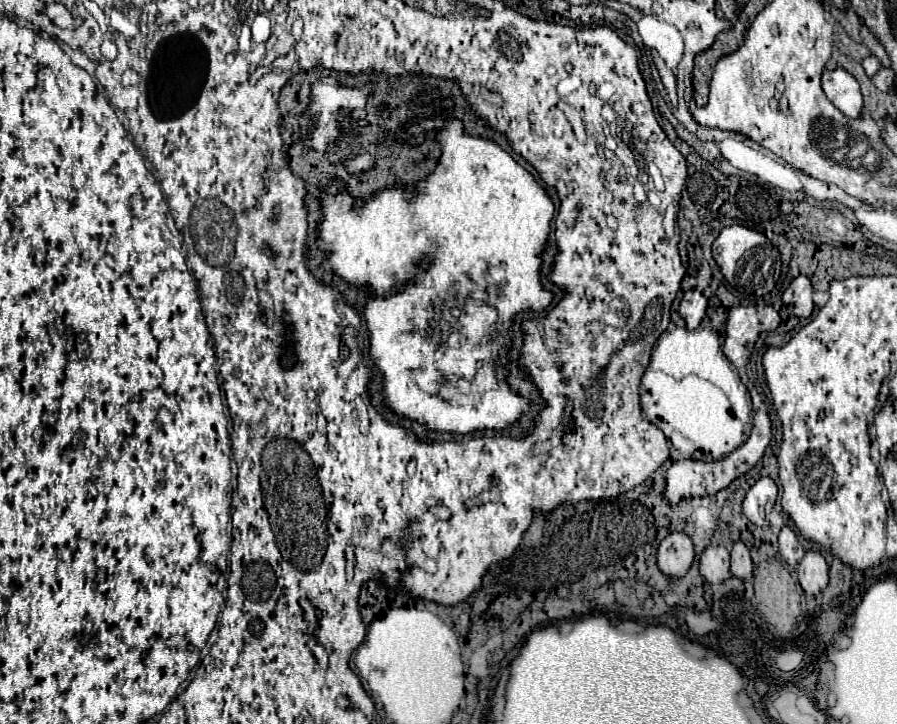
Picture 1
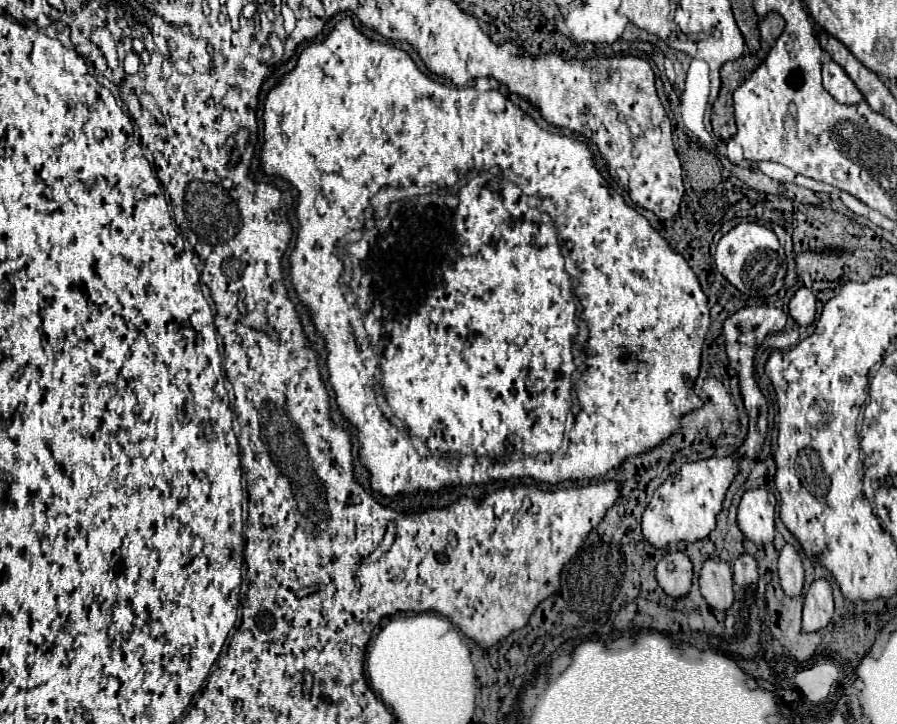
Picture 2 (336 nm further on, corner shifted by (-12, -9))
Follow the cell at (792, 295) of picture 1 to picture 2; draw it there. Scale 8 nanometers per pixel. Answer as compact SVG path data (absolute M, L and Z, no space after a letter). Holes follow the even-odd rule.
M799 288L789 300L789 314L799 326L809 326L815 320L815 296L809 288Z

